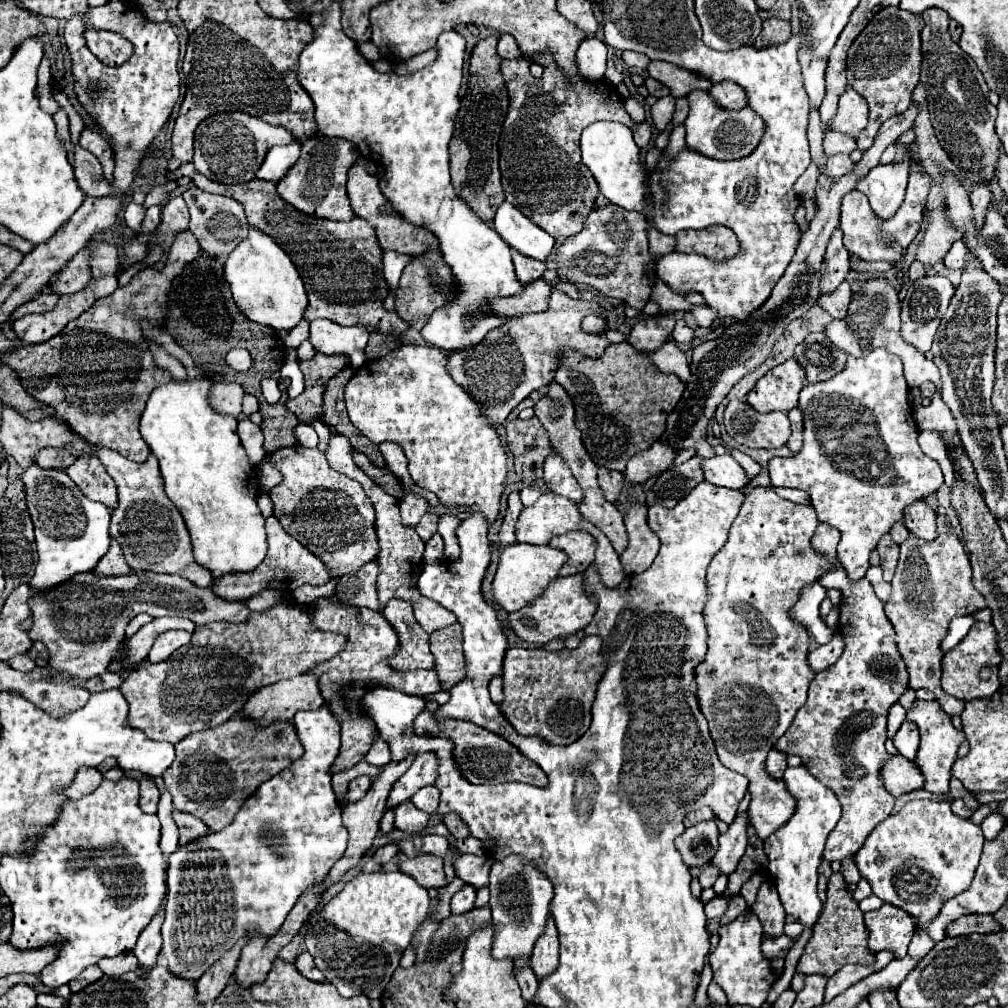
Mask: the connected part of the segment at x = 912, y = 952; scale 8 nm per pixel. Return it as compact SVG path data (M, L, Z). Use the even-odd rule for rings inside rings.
M914 799L908 801L900 813L892 813L892 817L878 823L854 855L854 863L870 883L872 893L918 919L918 929L908 947L908 955L914 961L922 961L934 947L934 941L924 933L924 925L940 913L946 899L970 887L982 843L980 825L956 817L950 811L950 801Z

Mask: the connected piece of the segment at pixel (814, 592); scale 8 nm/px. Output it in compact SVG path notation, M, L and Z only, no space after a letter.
M814 581L806 585L806 589L802 589L796 605L790 607L788 611L792 621L798 621L802 627L806 627L820 645L830 641L830 637L834 635L834 631L826 627L826 623L820 619L818 609L820 609L822 599L824 599L824 587L818 581Z

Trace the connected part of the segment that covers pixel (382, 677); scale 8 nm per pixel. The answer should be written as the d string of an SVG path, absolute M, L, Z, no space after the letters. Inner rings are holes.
M318 599L312 619L314 619L314 627L318 627L322 631L334 631L334 633L348 635L348 643L346 643L344 651L314 669L314 673L320 675L318 687L320 687L324 705L328 709L332 709L334 717L340 723L340 729L342 729L340 753L334 759L334 765L330 767L332 775L334 775L334 773L354 767L368 753L368 749L372 747L372 743L378 735L378 727L374 725L374 721L370 721L370 715L366 713L366 709L362 705L362 697L370 689L386 685L390 689L398 689L408 695L426 697L426 695L434 695L438 691L442 691L442 683L438 681L438 675L434 669L398 671L388 665L390 659L398 653L400 639L396 635L396 629L380 613L376 613L374 617L366 617L364 609L344 607L336 599Z

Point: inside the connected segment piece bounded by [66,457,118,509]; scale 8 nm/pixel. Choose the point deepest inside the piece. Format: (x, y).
(88, 473)

